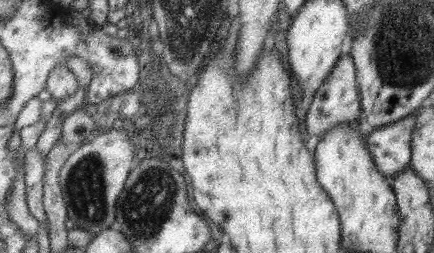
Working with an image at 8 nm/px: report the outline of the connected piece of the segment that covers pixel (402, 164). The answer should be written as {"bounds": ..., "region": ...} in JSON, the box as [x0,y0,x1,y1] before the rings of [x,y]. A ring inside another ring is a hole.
{"bounds":[365,110,417,179],"region":[[[413,110],[401,121],[366,131],[365,147],[373,165],[388,179],[410,166],[411,132],[417,112]]]}

